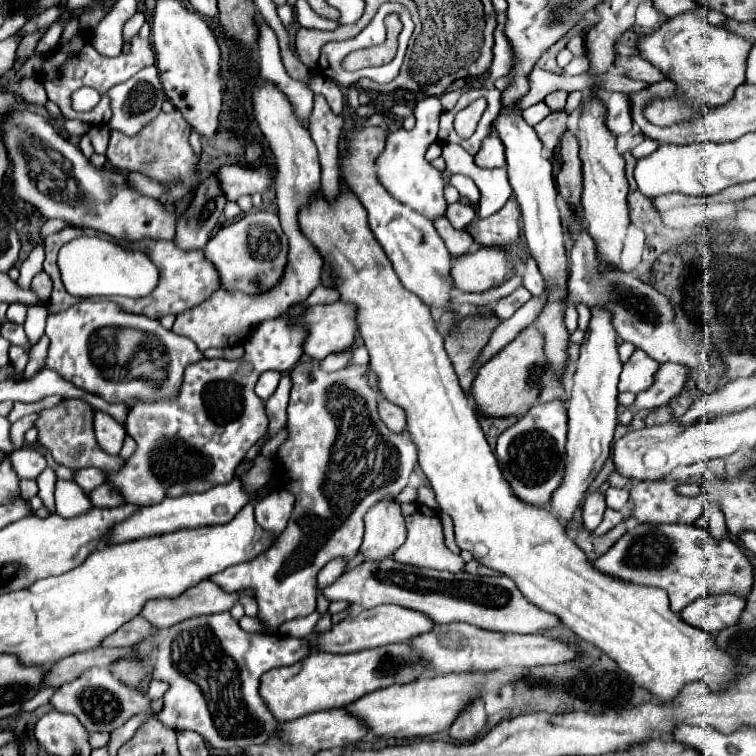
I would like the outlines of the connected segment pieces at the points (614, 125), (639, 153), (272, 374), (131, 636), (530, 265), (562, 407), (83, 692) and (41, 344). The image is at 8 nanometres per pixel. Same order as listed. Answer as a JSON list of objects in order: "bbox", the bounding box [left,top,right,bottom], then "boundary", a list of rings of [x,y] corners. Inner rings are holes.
[{"bbox":[606,91,632,135],"boundary":[[[618,91],[610,93],[606,107],[608,107],[606,125],[612,133],[624,135],[624,133],[632,131],[632,115],[630,115],[630,103],[628,103],[626,93],[618,93]]]},{"bbox":[632,139,660,159],"boundary":[[[644,139],[638,147],[634,147],[634,149],[632,149],[632,155],[634,155],[636,159],[642,159],[642,157],[650,155],[658,145],[660,145],[660,143],[656,143],[654,139]]]},{"bbox":[256,371,280,401],"boundary":[[[266,371],[260,379],[258,379],[258,383],[256,383],[256,395],[262,399],[262,401],[266,401],[274,391],[276,391],[276,387],[278,387],[278,383],[280,383],[280,373],[276,373],[276,371]]]},{"bbox":[102,617,156,647],"boundary":[[[136,617],[128,623],[124,623],[124,627],[120,627],[120,631],[114,631],[112,635],[104,637],[102,647],[130,647],[130,645],[136,645],[140,639],[146,639],[152,631],[156,633],[156,629],[146,619]],[[126,643],[130,643],[130,645],[126,645]]]},{"bbox":[522,257,544,295],"boundary":[[[532,257],[526,259],[526,271],[524,271],[524,283],[522,283],[526,289],[532,289],[534,295],[540,295],[536,291],[544,291],[544,279],[538,271],[538,265]]]},{"bbox":[496,399,568,507],"boundary":[[[552,399],[548,403],[532,407],[522,415],[512,427],[508,427],[496,445],[496,455],[502,463],[502,475],[510,483],[514,495],[532,505],[548,507],[556,487],[564,479],[564,459],[566,459],[566,433],[568,433],[568,415],[566,403],[562,399]]]},{"bbox":[50,667,150,733],"boundary":[[[98,667],[76,677],[72,683],[60,685],[50,699],[50,705],[56,711],[76,715],[90,733],[96,733],[96,731],[112,733],[114,729],[122,727],[132,715],[140,711],[150,711],[150,699],[144,693],[122,685],[108,669],[98,669]]]},{"bbox":[24,335,48,379],"boundary":[[[44,335],[30,351],[30,359],[26,365],[24,375],[28,375],[28,379],[32,379],[36,373],[40,373],[44,369],[44,355],[48,353],[48,337]]]}]

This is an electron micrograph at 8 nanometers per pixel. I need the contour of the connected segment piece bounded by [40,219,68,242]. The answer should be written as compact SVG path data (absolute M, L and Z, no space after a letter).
M60 219L47 220L41 230L41 237L40 237L41 241L43 242L47 236L56 233L58 231L61 231L67 226L68 223Z

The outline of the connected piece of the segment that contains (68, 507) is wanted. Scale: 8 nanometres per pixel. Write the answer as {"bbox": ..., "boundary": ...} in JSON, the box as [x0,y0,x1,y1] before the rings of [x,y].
{"bbox":[54,479,92,517],"boundary":[[[58,479],[54,495],[56,495],[56,513],[62,517],[76,517],[92,509],[88,493],[74,481]]]}

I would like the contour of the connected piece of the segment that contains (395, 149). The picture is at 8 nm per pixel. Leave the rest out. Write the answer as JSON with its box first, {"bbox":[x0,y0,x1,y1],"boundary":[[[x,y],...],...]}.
{"bbox":[378,97,446,219],"boundary":[[[426,97],[416,103],[414,113],[418,113],[418,121],[414,129],[398,129],[388,135],[386,139],[386,149],[378,157],[378,179],[380,183],[390,191],[394,199],[400,203],[412,207],[414,211],[422,213],[428,219],[436,219],[446,213],[446,201],[444,201],[444,185],[442,175],[438,169],[434,169],[426,159],[424,153],[430,147],[430,143],[436,141],[438,135],[438,117],[440,117],[440,101],[438,97]]]}

